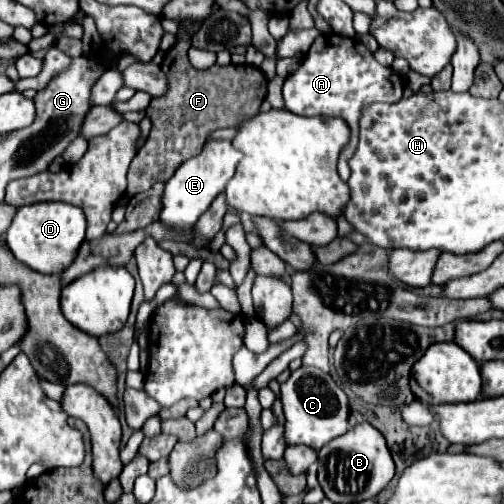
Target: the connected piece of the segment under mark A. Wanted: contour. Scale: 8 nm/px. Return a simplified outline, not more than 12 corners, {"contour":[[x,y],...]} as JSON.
{"contour":[[320,34],[285,79],[285,109],[343,117],[361,107],[403,97],[403,77],[357,39]]}

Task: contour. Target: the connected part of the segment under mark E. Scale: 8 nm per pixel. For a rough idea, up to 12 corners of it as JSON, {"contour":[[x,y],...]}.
{"contour":[[209,141],[165,183],[159,221],[183,235],[243,153]]}

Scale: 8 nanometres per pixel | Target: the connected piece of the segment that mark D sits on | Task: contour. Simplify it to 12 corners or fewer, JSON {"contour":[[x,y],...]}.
{"contour":[[67,203],[19,207],[7,245],[37,273],[61,273],[85,239]]}

